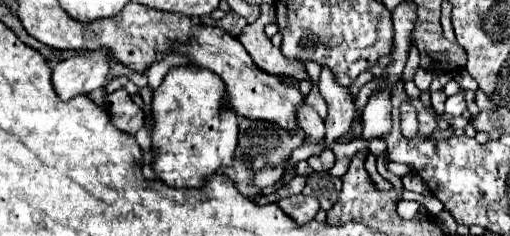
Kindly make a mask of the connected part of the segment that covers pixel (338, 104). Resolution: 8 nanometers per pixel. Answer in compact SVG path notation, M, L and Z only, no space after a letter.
M322 67L320 73L320 83L318 83L320 95L324 97L328 105L328 115L326 115L326 137L328 143L334 143L340 135L344 135L352 123L354 117L354 101L348 95L348 89L338 85L334 73L330 69Z

